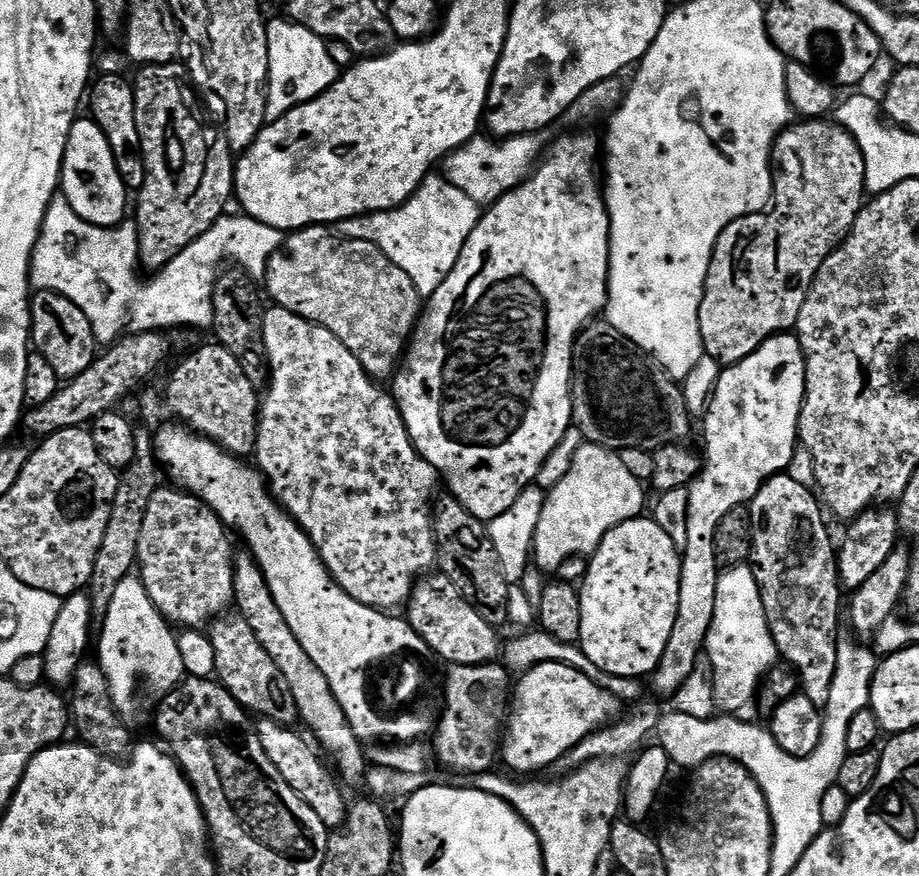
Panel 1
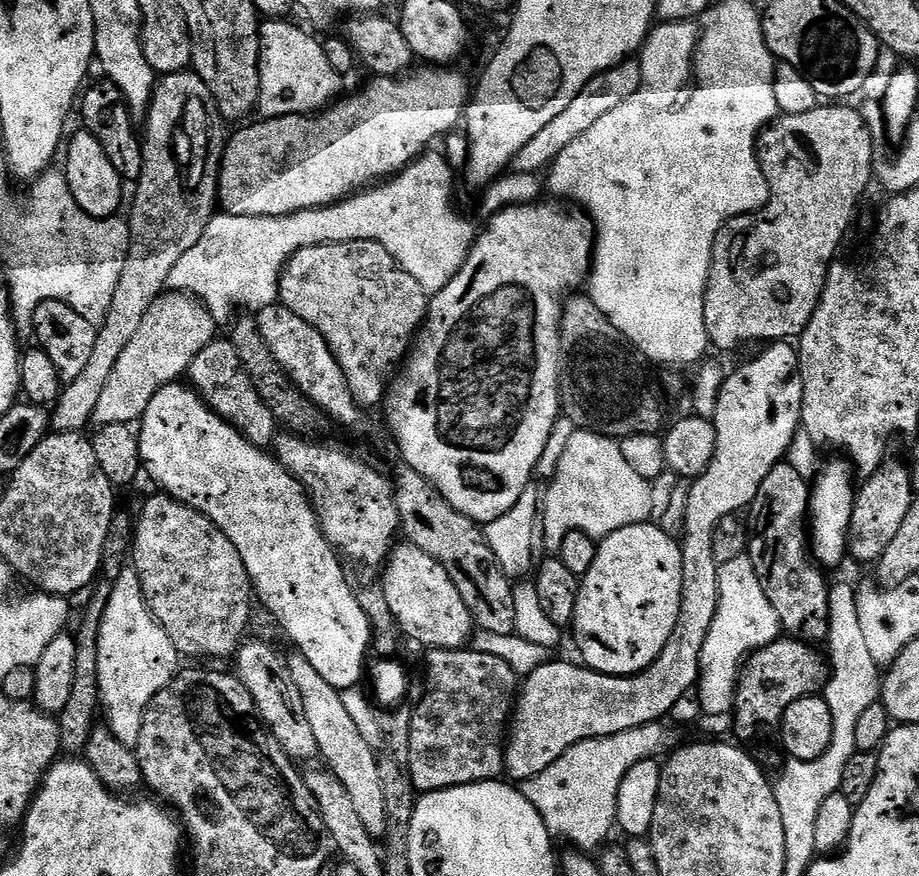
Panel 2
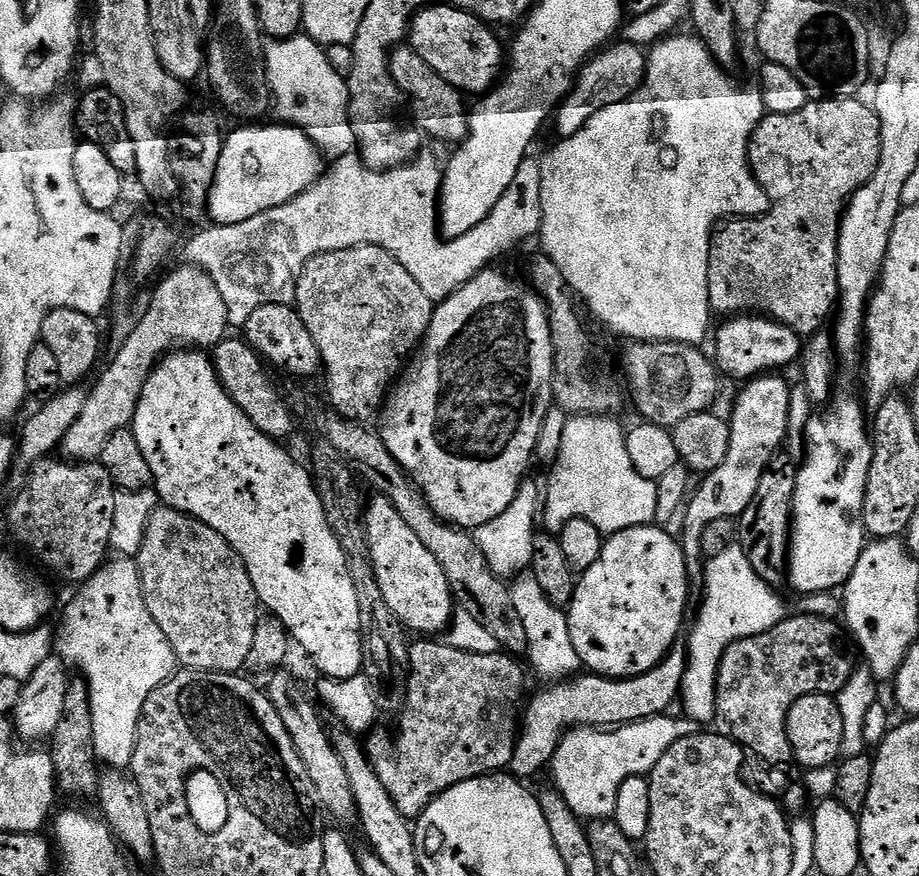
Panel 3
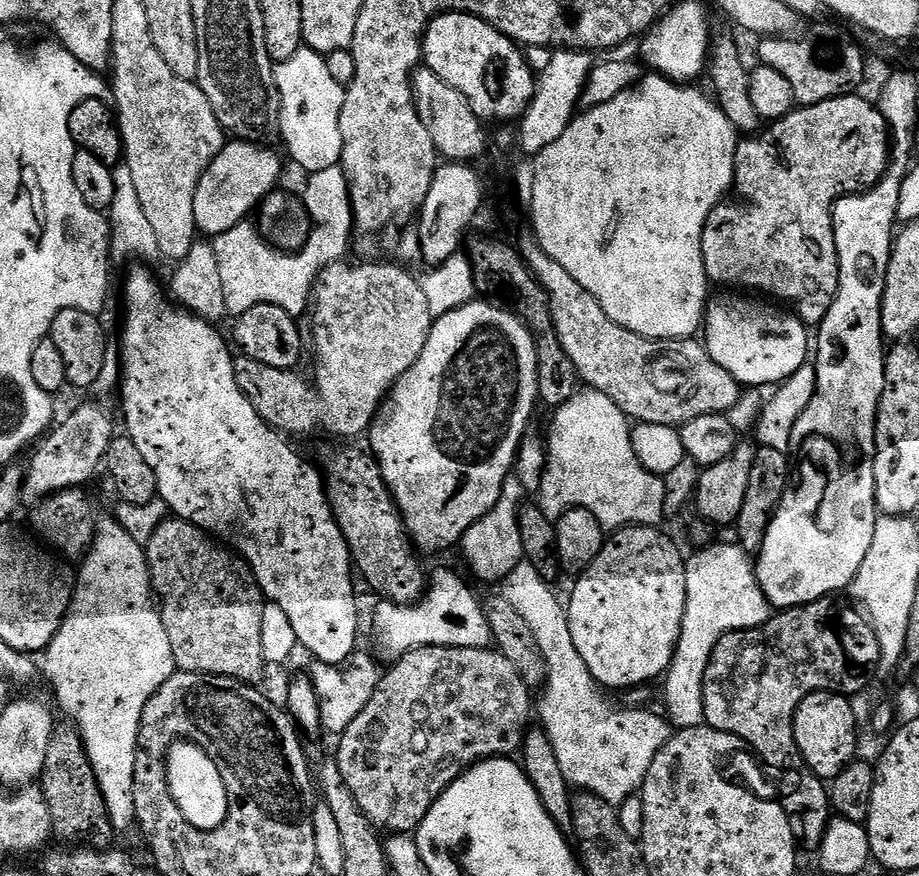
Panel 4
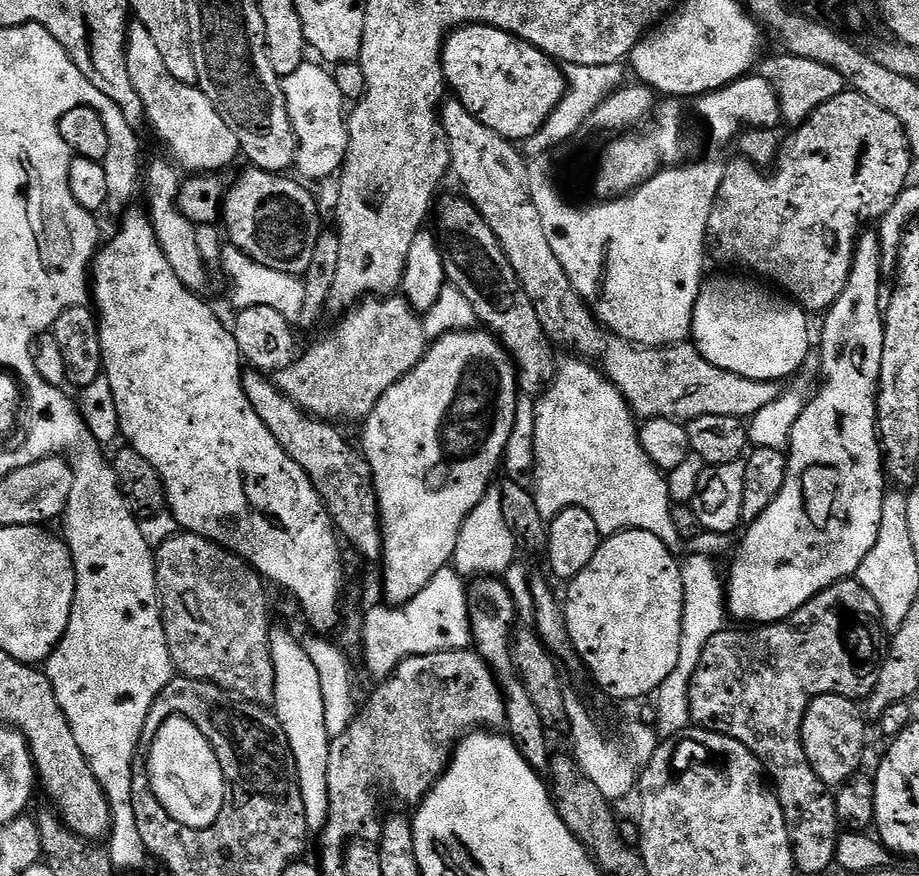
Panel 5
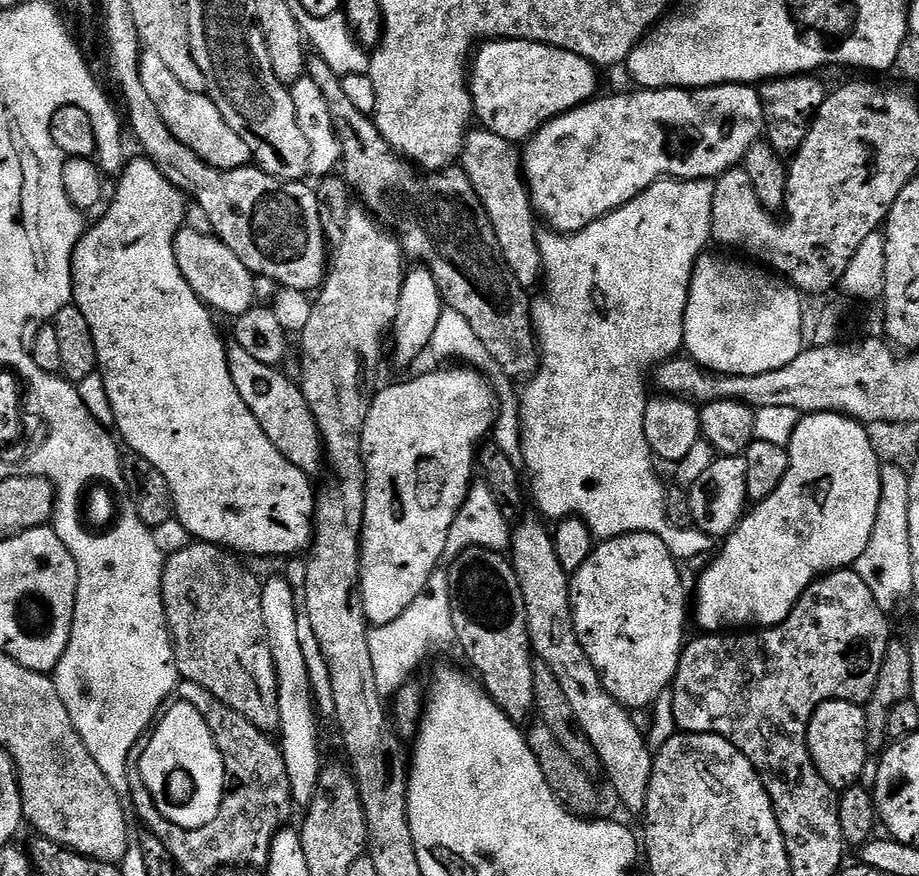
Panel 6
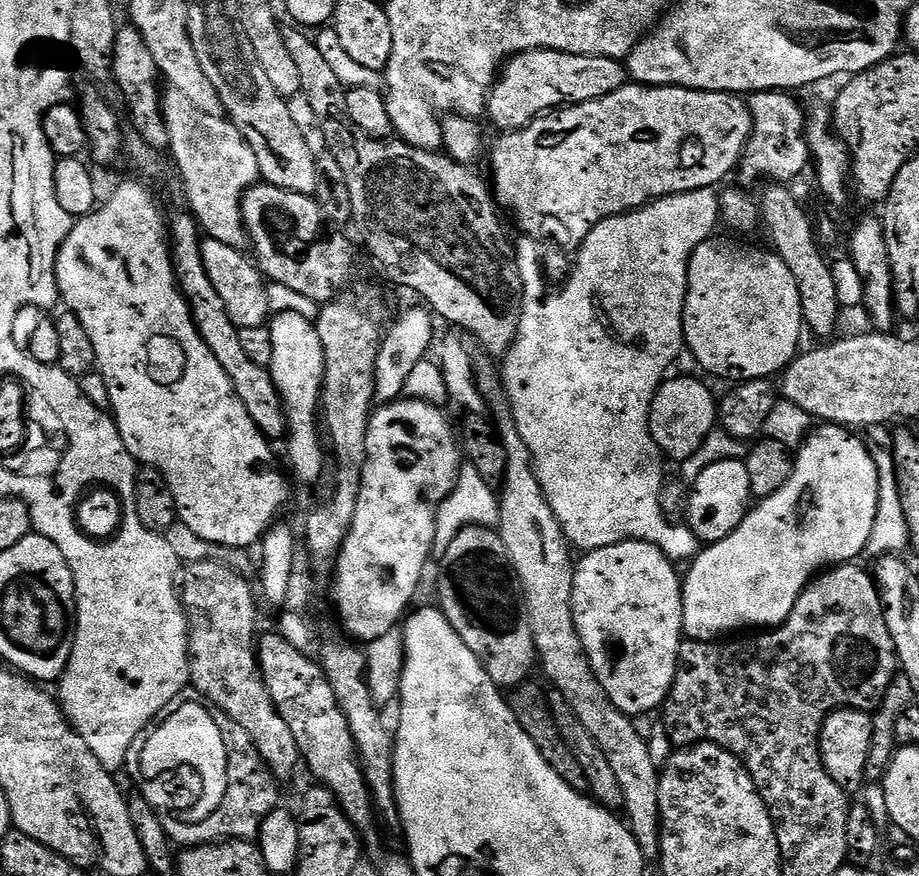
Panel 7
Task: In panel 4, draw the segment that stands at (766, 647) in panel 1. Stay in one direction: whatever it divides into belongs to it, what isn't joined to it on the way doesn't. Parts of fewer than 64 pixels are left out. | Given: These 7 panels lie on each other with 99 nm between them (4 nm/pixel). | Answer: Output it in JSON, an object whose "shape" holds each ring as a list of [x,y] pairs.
{"shape":[[[717,542],[708,548],[699,549],[696,556],[689,555],[683,565],[686,570],[686,610],[680,637],[676,643],[676,653],[672,659],[672,665],[668,667],[663,677],[664,693],[662,699],[668,707],[668,717],[673,729],[699,728],[704,724],[704,679],[706,678],[706,666],[710,662],[710,654],[714,654],[714,646],[726,634],[731,632],[744,632],[748,628],[757,628],[765,624],[774,609],[768,603],[766,594],[760,589],[760,583],[756,580],[754,560],[749,553],[740,547],[739,543],[723,544]]]}

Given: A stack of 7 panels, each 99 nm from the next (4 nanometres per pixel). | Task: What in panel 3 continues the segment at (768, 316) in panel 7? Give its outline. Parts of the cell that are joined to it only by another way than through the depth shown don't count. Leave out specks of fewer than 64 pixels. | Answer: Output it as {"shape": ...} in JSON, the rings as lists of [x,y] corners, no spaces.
{"shape":[[[740,314],[735,318],[725,319],[721,324],[724,325],[714,332],[714,340],[716,336],[714,360],[721,373],[729,372],[732,376],[755,378],[773,370],[784,370],[780,368],[786,367],[795,356],[797,359],[801,355],[801,337],[777,320],[765,318],[760,314]]]}

